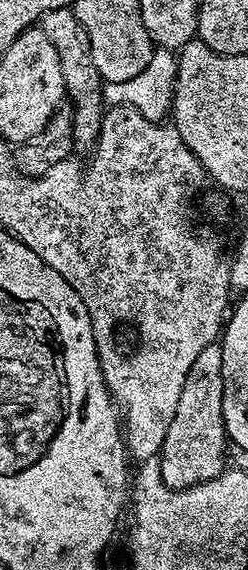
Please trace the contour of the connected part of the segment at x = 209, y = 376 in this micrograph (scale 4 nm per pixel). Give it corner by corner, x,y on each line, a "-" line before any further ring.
215,343
204,347
188,367
188,379
184,379
184,391
180,391
180,403
176,403
176,415
172,415
172,427
164,435
158,457
162,482
170,489
187,489
219,477
227,464
226,445
224,355
221,344

